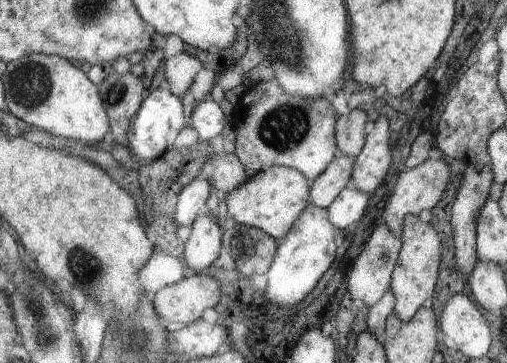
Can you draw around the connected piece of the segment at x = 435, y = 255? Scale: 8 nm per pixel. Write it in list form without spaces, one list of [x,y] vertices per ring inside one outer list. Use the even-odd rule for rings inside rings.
[[[410,215],[406,219],[406,229],[404,229],[404,247],[400,253],[400,263],[394,271],[394,279],[392,279],[392,289],[386,293],[386,297],[376,305],[370,307],[368,313],[368,333],[376,335],[378,339],[384,337],[384,333],[388,331],[388,319],[392,315],[402,317],[402,321],[412,321],[416,317],[416,313],[424,307],[430,305],[430,301],[436,297],[436,289],[440,283],[440,269],[442,269],[442,235],[428,223],[420,221],[418,215]]]

